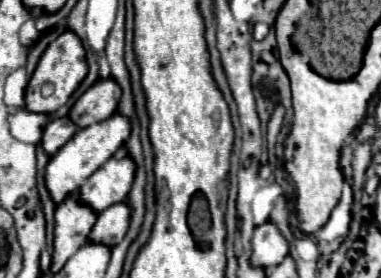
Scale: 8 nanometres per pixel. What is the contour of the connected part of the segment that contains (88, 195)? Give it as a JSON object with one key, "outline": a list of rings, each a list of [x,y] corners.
{"outline":[[[112,157],[106,161],[106,165],[102,165],[102,169],[98,169],[98,173],[94,173],[94,177],[90,177],[90,181],[86,181],[86,185],[82,185],[82,189],[78,189],[76,199],[92,211],[102,213],[110,205],[122,203],[128,197],[134,181],[134,171],[136,165],[130,161],[130,157]]]}

